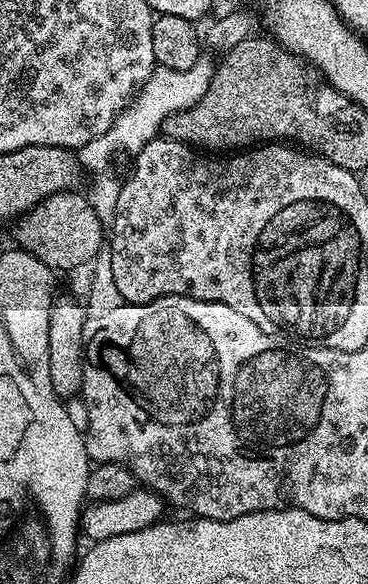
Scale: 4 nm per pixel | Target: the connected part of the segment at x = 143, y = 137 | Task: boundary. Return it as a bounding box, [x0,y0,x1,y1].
[77,58,215,226]

